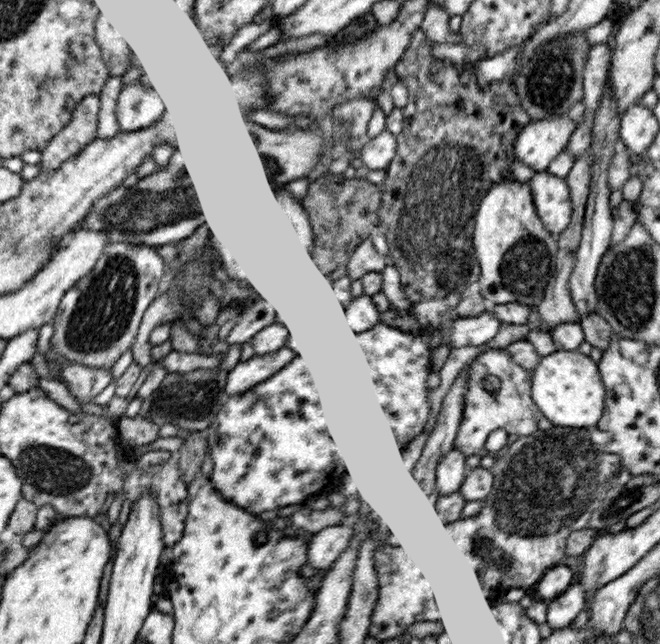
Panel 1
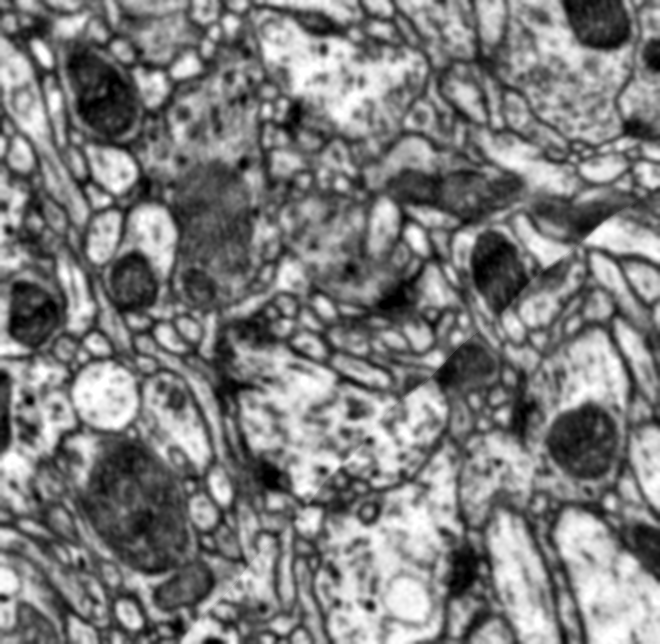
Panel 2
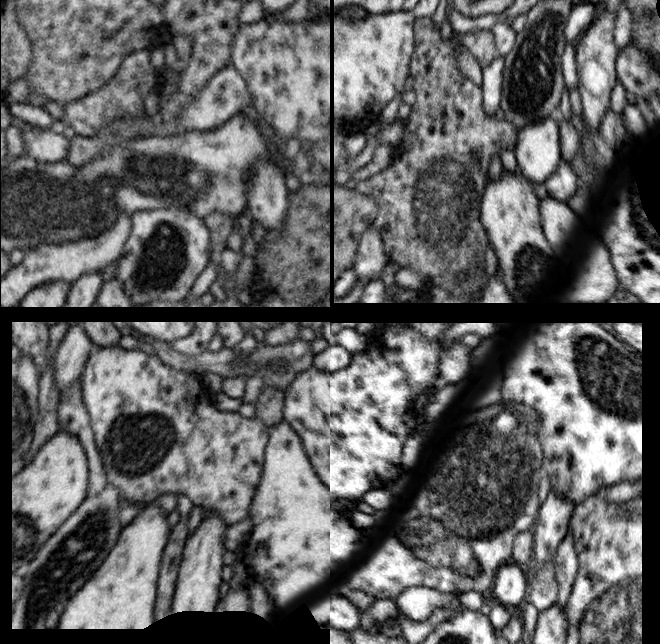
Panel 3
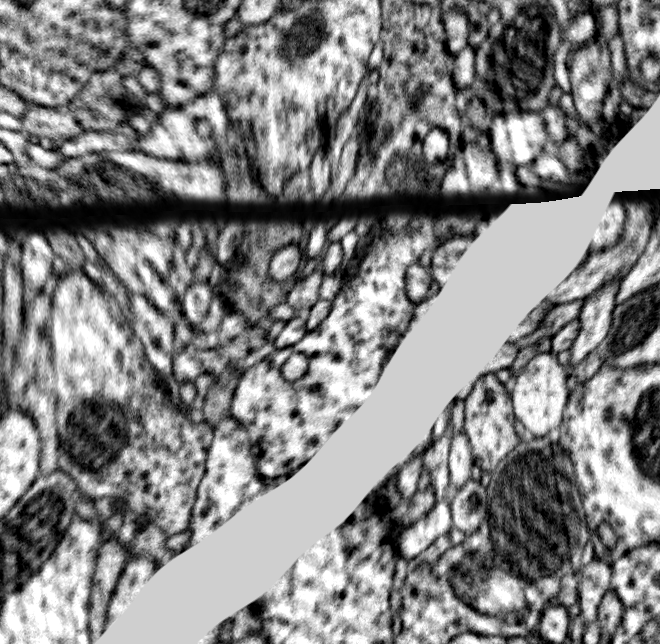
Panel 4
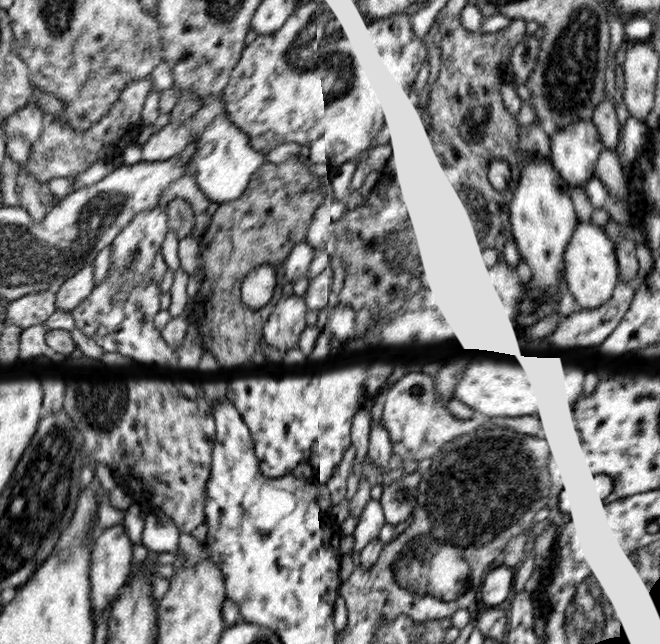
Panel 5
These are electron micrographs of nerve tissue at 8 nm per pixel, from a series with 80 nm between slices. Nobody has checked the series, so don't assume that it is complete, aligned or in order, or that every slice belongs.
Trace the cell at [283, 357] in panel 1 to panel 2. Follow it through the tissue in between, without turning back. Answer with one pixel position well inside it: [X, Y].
[357, 368]

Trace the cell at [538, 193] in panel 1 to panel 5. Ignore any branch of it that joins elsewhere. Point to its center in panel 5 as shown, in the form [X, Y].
[591, 271]

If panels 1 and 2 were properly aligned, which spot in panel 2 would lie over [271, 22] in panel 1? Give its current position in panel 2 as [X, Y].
[395, 21]

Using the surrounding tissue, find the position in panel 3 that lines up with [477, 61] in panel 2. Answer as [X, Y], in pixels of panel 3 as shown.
[173, 24]

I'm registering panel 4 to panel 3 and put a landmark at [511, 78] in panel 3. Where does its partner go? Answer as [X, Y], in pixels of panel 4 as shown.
[484, 67]

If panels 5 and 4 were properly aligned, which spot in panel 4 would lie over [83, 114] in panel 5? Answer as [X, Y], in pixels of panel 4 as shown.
[61, 87]

